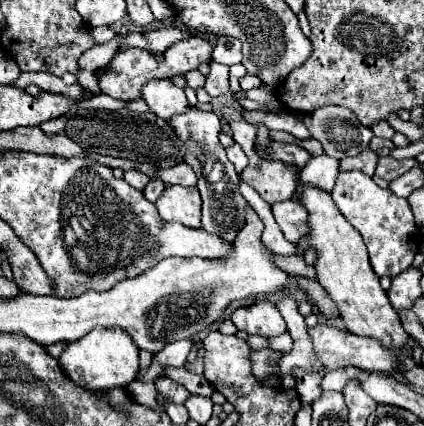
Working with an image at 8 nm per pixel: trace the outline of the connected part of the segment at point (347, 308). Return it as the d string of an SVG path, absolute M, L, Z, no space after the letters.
M306 190L302 206L308 210L308 222L310 222L308 234L312 238L310 246L316 248L318 252L316 260L318 282L340 306L346 330L358 336L376 338L388 350L394 352L402 350L402 346L408 340L408 334L400 326L400 318L392 308L386 292L380 288L380 280L370 266L368 252L364 242L360 240L360 234L356 234L356 230L348 226L346 218L336 210L336 206L332 206L330 194L320 194L320 190Z

